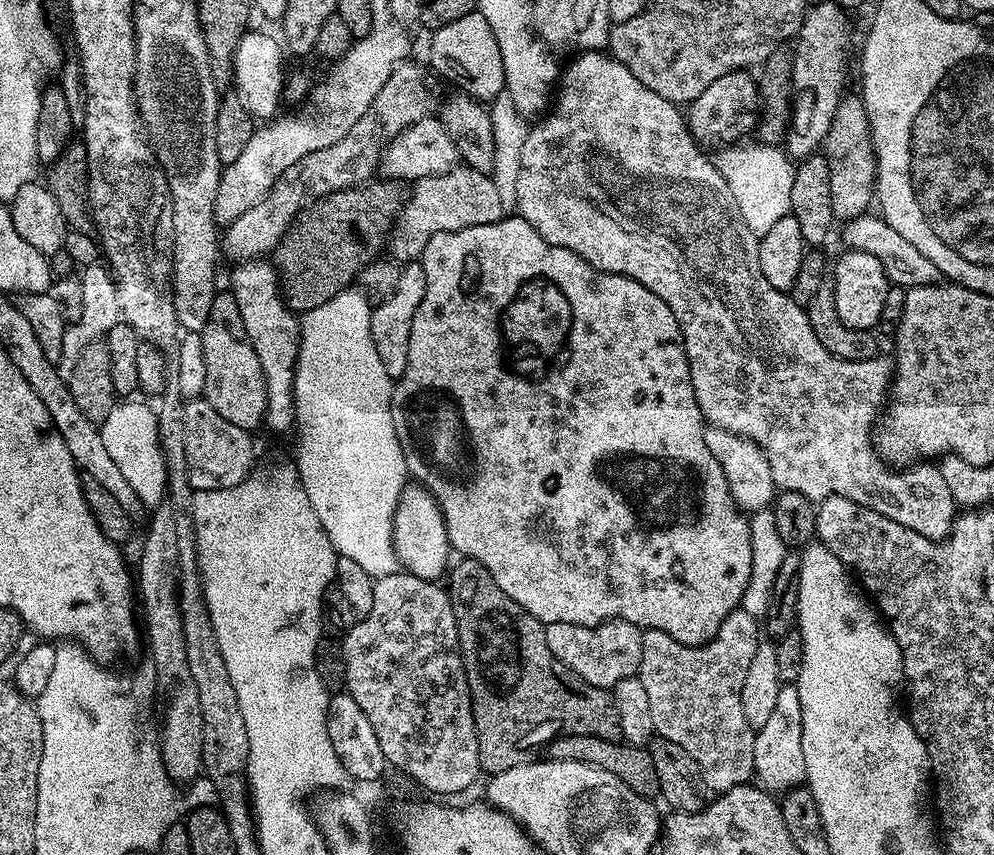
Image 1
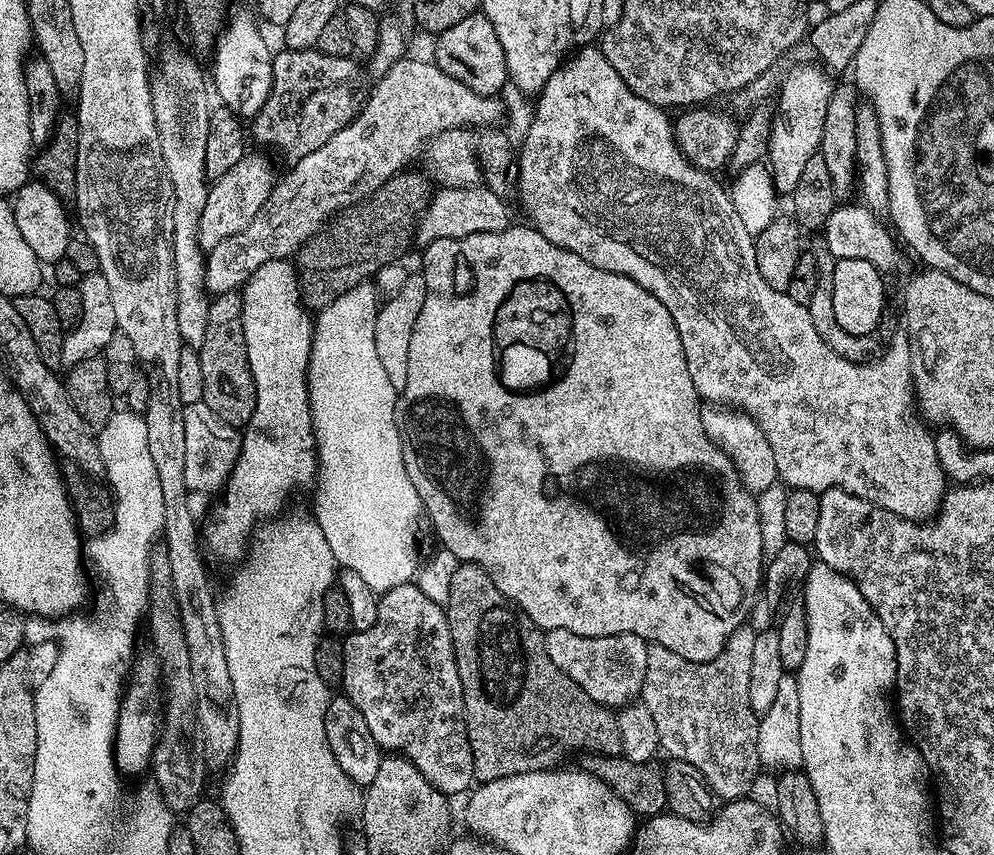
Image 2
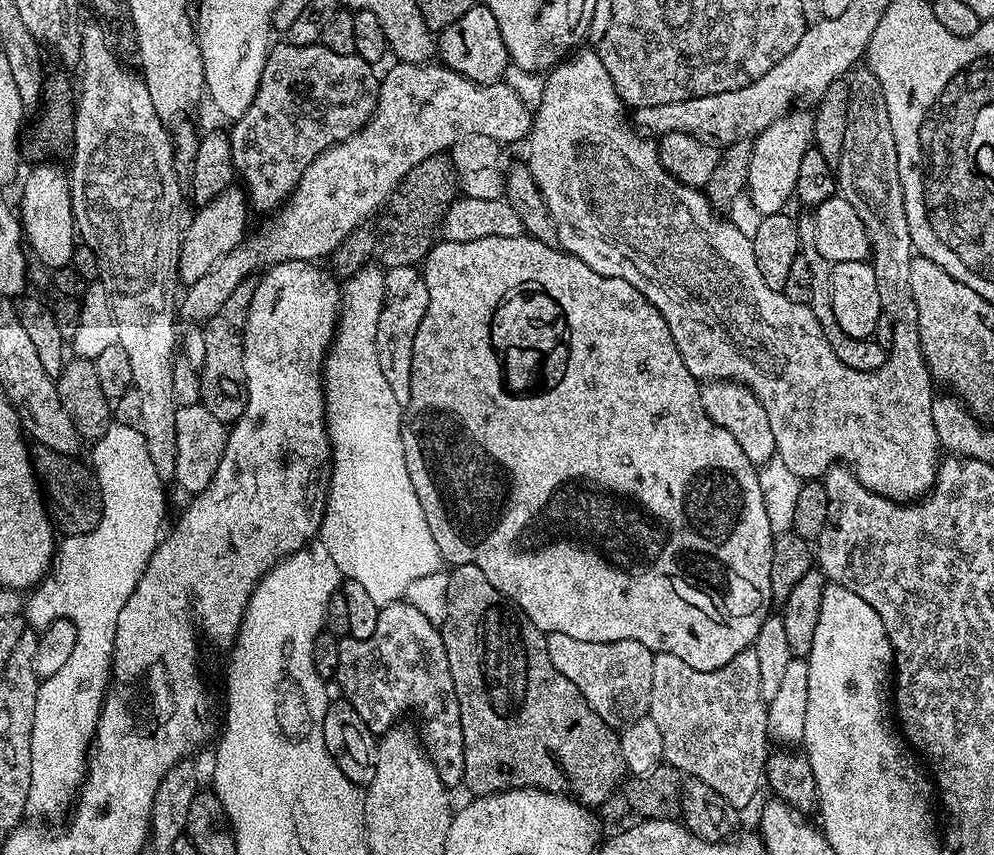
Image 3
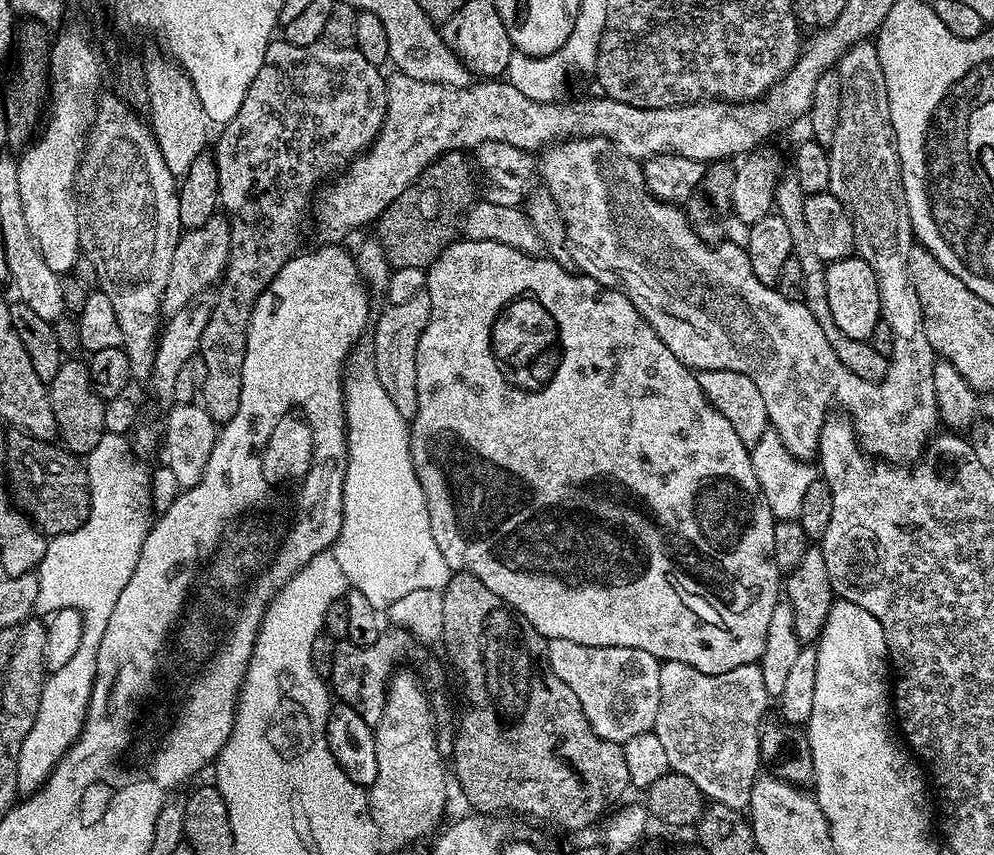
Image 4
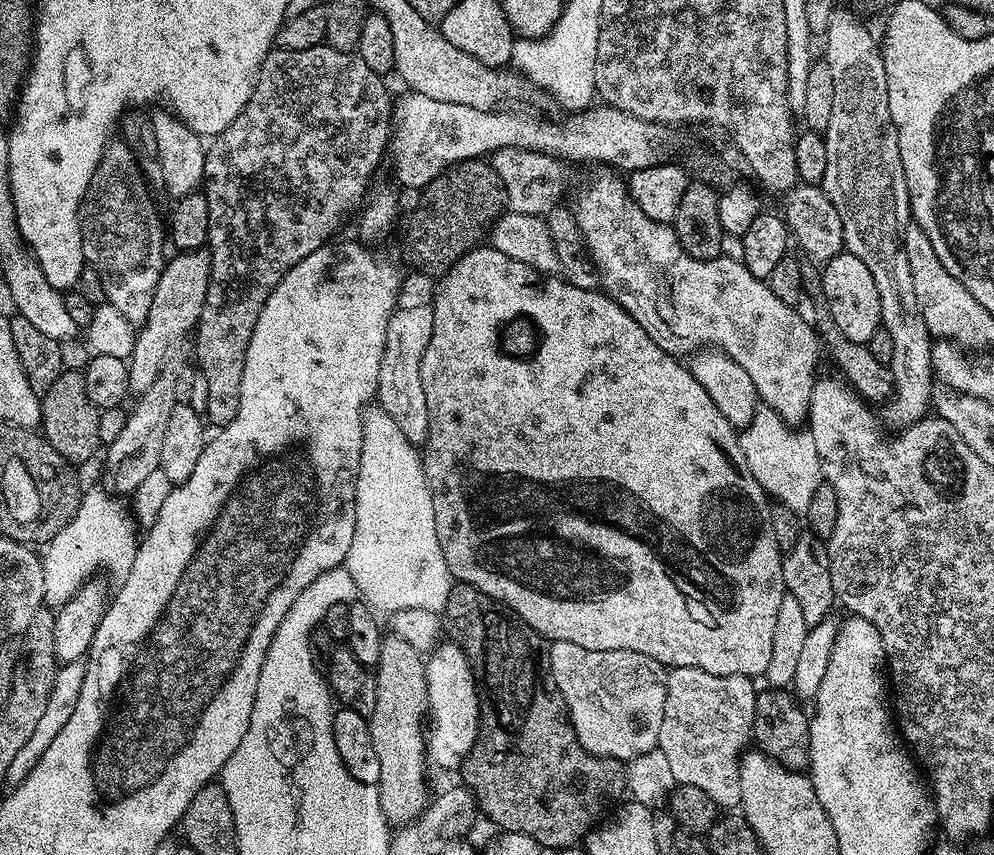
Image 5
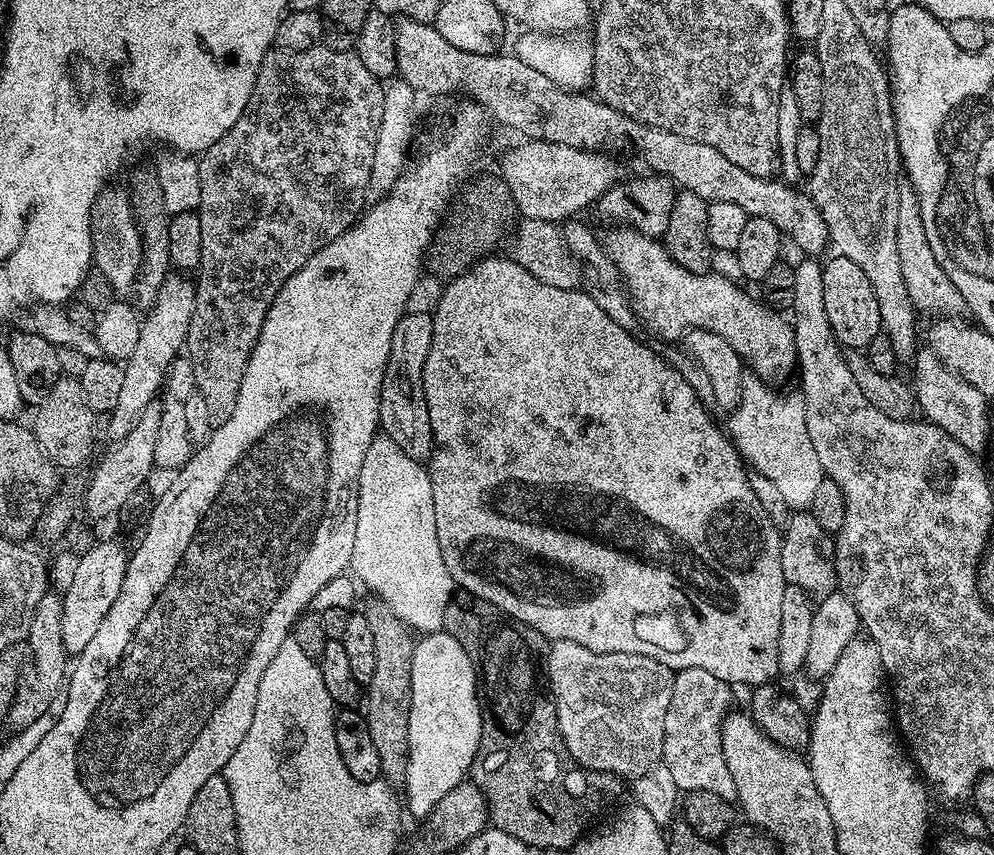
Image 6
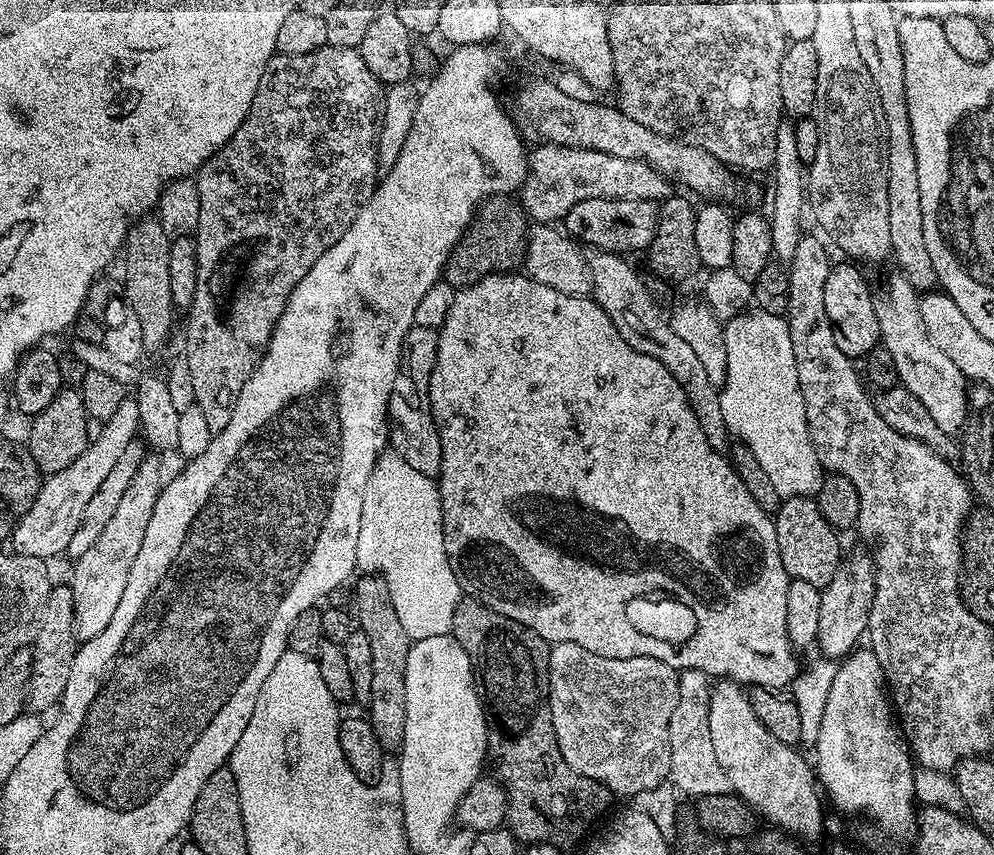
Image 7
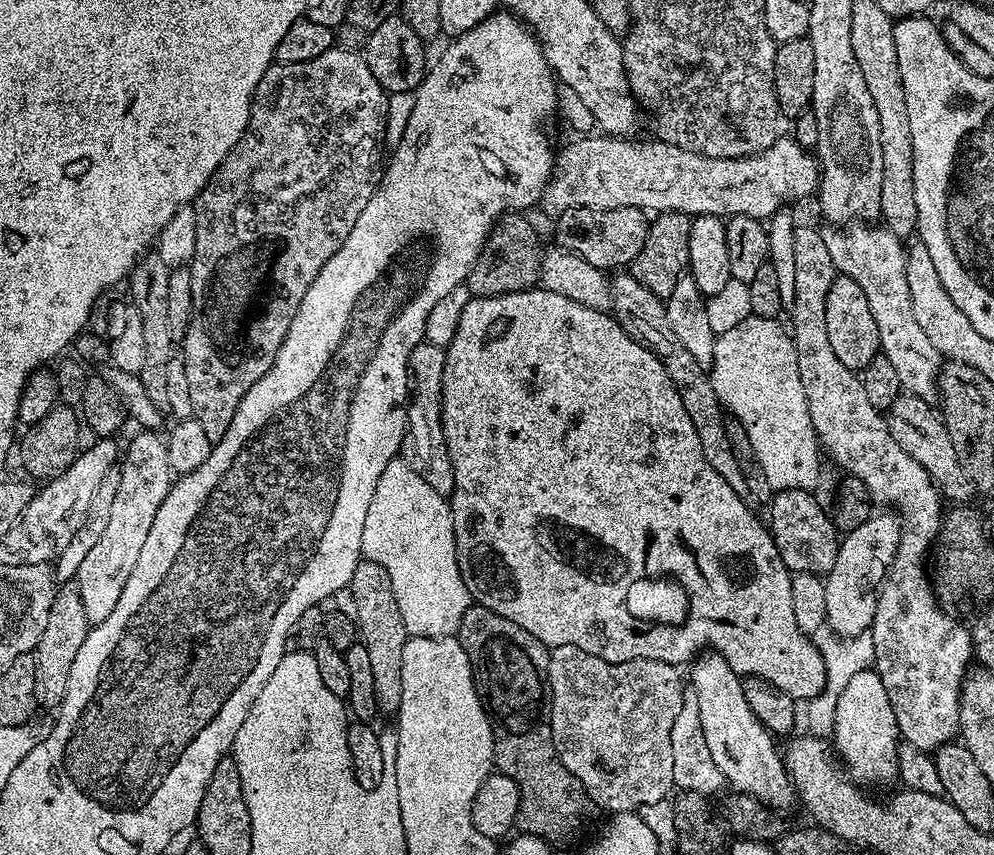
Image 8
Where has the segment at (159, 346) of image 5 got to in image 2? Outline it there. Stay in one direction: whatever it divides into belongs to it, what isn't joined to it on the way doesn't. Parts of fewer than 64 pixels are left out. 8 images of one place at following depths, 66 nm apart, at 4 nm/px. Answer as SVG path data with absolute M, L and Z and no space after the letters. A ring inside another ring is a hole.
M245 154L238 166L226 170L222 178L211 181L206 194L206 207L202 209L202 218L198 218L198 242L201 249L214 248L220 242L226 242L230 234L246 230L246 226L254 222L258 210L262 210L266 198L270 198L273 183L274 175L272 176L272 168L268 165L267 158L252 154Z

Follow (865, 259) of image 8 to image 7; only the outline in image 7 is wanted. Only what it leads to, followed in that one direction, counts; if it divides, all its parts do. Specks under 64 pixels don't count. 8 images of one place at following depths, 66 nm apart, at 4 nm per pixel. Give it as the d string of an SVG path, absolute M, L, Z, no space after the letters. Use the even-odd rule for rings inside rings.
M893 274L888 280L888 293L884 297L876 300L876 313L878 314L878 326L882 337L882 346L890 350L894 358L894 366L898 370L898 381L922 406L926 406L930 418L938 425L938 430L942 430L948 436L959 437L964 431L964 423L968 421L968 394L970 384L934 346L930 334L926 334L926 322L922 322L922 310L920 309L921 293L905 276Z

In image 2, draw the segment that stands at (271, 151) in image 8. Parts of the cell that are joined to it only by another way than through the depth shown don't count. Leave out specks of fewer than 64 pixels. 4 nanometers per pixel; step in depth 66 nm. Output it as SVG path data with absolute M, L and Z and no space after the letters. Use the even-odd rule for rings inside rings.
M284 48L277 51L272 58L270 94L258 114L250 120L251 139L253 136L258 143L273 148L278 155L285 156L288 162L301 160L306 154L318 150L322 142L330 142L330 138L346 127L362 107L365 88L360 81L360 68L354 61L352 56L322 54L317 48ZM233 290L215 297L206 314L206 338L198 349L202 362L202 401L222 422L234 425L237 430L248 423L254 414L256 387L250 374L250 358L246 354L246 334L242 334L242 295Z

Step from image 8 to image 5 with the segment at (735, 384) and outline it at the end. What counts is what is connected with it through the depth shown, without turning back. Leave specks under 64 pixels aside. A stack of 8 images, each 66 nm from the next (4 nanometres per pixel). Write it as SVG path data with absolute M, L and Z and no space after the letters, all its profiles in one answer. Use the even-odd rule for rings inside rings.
M762 406L751 422L740 433L740 445L750 474L762 486L775 503L784 504L790 510L807 514L814 490L822 482L820 455L814 447L813 436L806 430L792 427L772 408Z

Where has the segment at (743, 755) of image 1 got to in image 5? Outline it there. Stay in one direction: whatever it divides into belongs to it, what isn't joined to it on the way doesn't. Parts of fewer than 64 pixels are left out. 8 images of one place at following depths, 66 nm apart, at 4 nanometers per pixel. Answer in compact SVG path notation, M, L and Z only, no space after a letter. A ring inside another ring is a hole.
M673 668L668 672L658 748L666 754L677 785L706 790L724 810L740 806L740 757L752 740L758 691L752 684L746 676L715 676L697 668Z

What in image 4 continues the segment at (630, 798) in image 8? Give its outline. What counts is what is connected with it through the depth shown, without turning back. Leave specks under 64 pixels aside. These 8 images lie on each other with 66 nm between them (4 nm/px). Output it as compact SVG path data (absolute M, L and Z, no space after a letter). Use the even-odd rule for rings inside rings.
M566 638L548 640L548 664L574 690L574 695L582 706L582 714L590 722L594 734L623 746L628 739L638 734L646 734L656 727L658 718L658 674L661 661L646 650L634 650L630 646L582 646Z

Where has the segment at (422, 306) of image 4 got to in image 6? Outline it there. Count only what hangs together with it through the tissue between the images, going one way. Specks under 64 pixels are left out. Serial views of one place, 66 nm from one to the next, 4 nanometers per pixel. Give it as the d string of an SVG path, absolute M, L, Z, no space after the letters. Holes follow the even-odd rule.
M405 312L404 317L394 326L394 338L390 342L390 358L386 362L386 370L382 378L382 390L380 391L380 428L383 435L388 436L410 458L421 462L427 461L432 454L432 431L430 430L430 414L426 406L426 394L422 390L422 370L426 366L426 354L430 354L430 342L432 341L432 317L429 314L410 314Z

